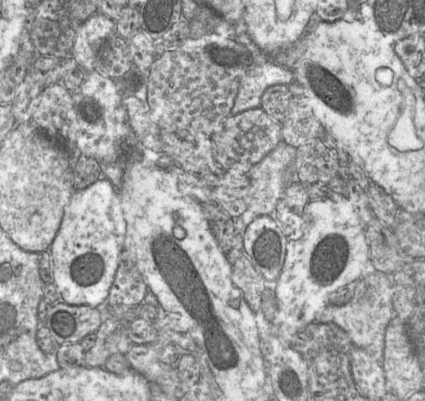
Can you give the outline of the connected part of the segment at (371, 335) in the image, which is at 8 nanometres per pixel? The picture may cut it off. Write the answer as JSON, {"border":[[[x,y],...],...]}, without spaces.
{"border":[[[371,269],[356,282],[353,298],[344,305],[328,305],[315,318],[318,324],[335,324],[350,337],[355,347],[366,350],[383,365],[385,332],[389,322],[396,316],[393,306],[393,274]]]}

